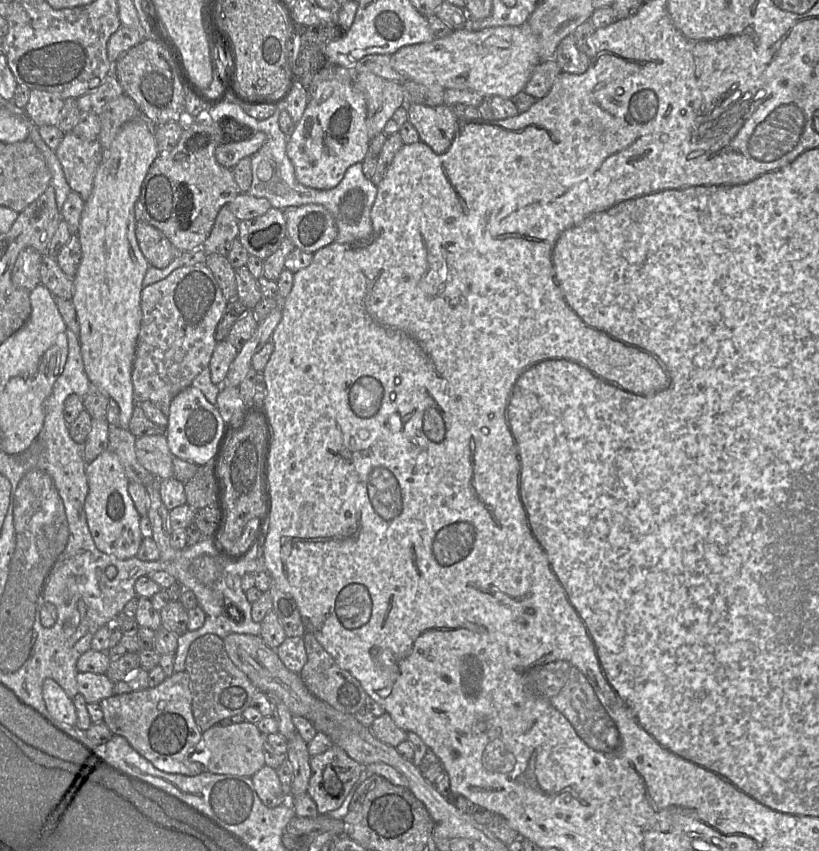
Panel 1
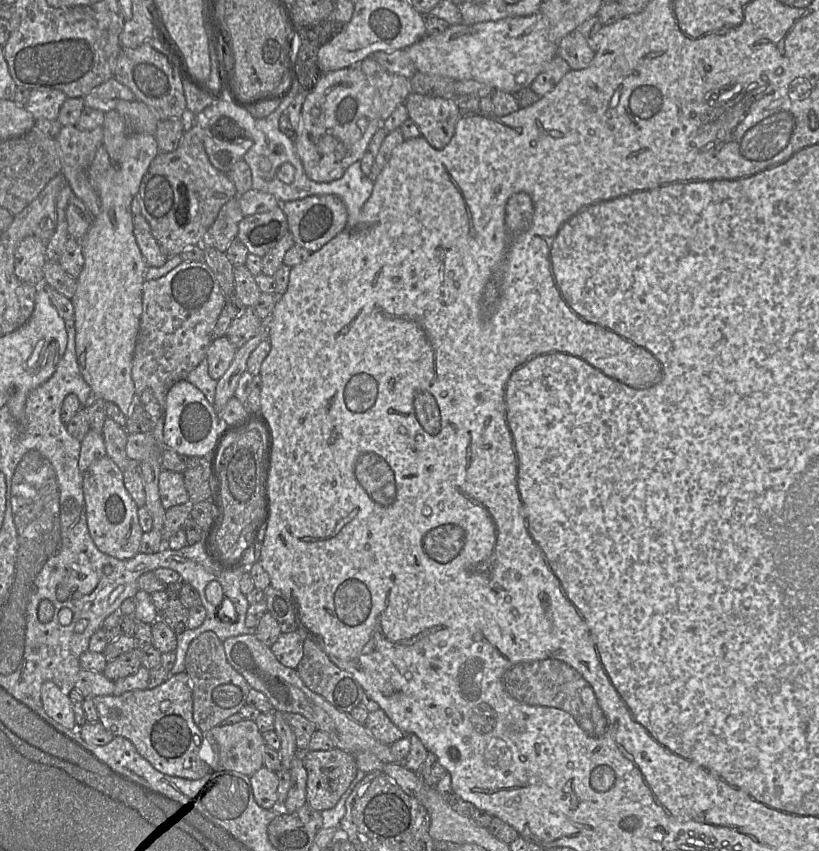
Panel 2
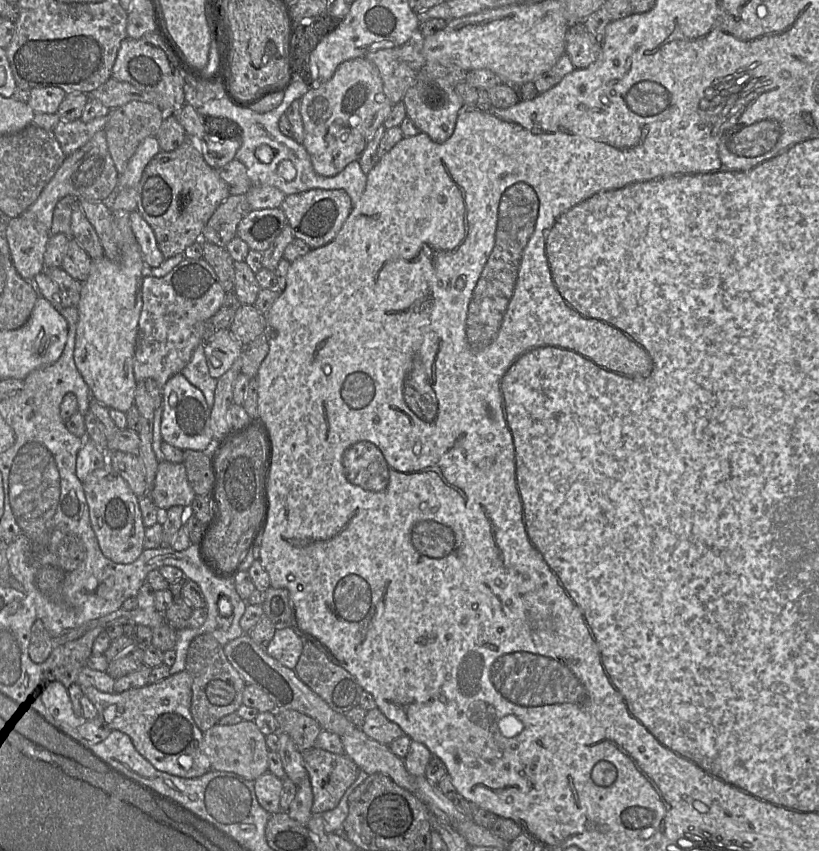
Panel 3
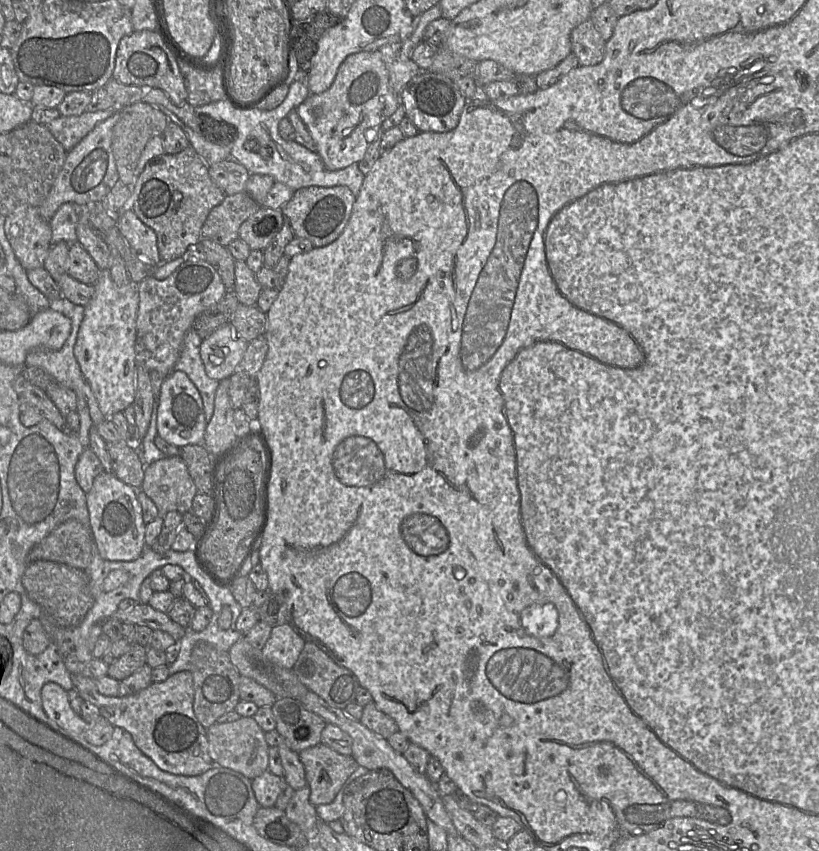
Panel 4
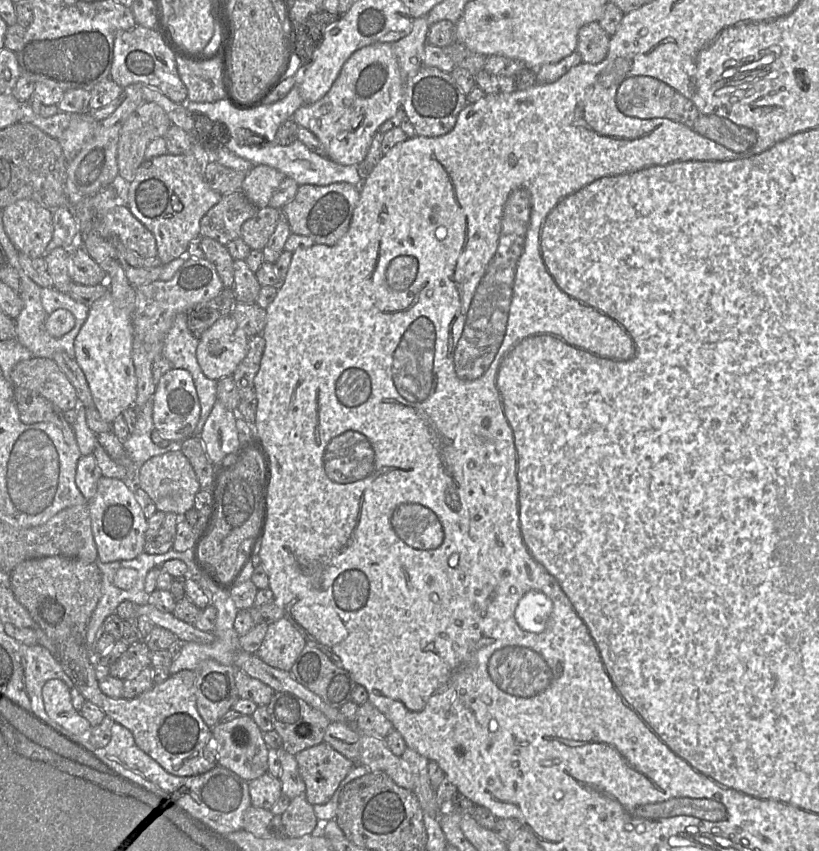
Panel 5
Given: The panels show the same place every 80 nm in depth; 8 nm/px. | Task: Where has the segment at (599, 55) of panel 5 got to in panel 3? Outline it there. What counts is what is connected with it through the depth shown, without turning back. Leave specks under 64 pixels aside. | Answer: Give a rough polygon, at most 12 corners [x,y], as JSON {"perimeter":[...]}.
{"perimeter":[[583,22],[571,26],[565,52],[577,69],[597,59],[601,44]]}

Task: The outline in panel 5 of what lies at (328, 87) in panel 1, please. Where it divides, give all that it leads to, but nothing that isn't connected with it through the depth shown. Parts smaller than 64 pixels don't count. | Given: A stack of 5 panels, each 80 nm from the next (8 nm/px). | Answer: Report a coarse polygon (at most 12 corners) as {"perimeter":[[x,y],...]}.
{"perimeter":[[391,43],[355,51],[291,119],[329,159],[358,165],[402,108]]}

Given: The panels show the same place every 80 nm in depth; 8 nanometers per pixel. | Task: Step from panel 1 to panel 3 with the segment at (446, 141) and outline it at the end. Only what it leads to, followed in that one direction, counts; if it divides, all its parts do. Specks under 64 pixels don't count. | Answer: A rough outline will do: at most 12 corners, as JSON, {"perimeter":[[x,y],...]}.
{"perimeter":[[418,81],[406,116],[437,143],[464,105],[455,87]]}

